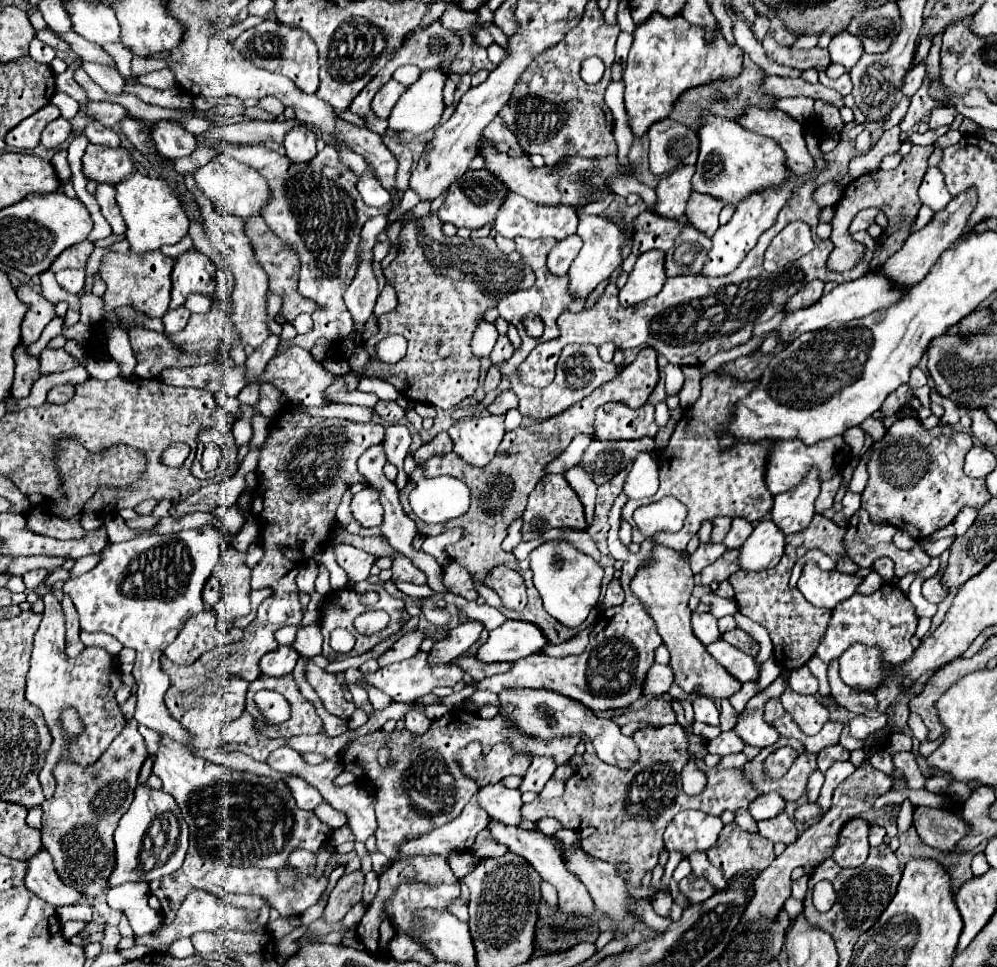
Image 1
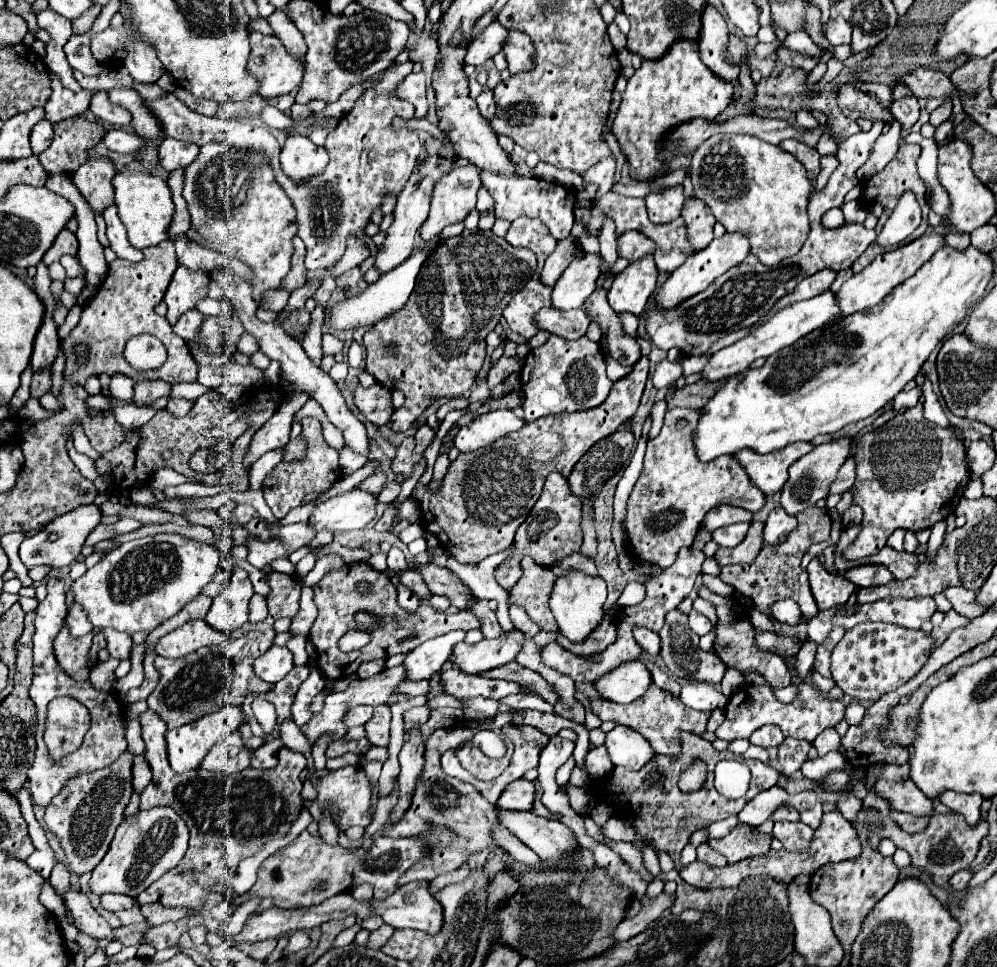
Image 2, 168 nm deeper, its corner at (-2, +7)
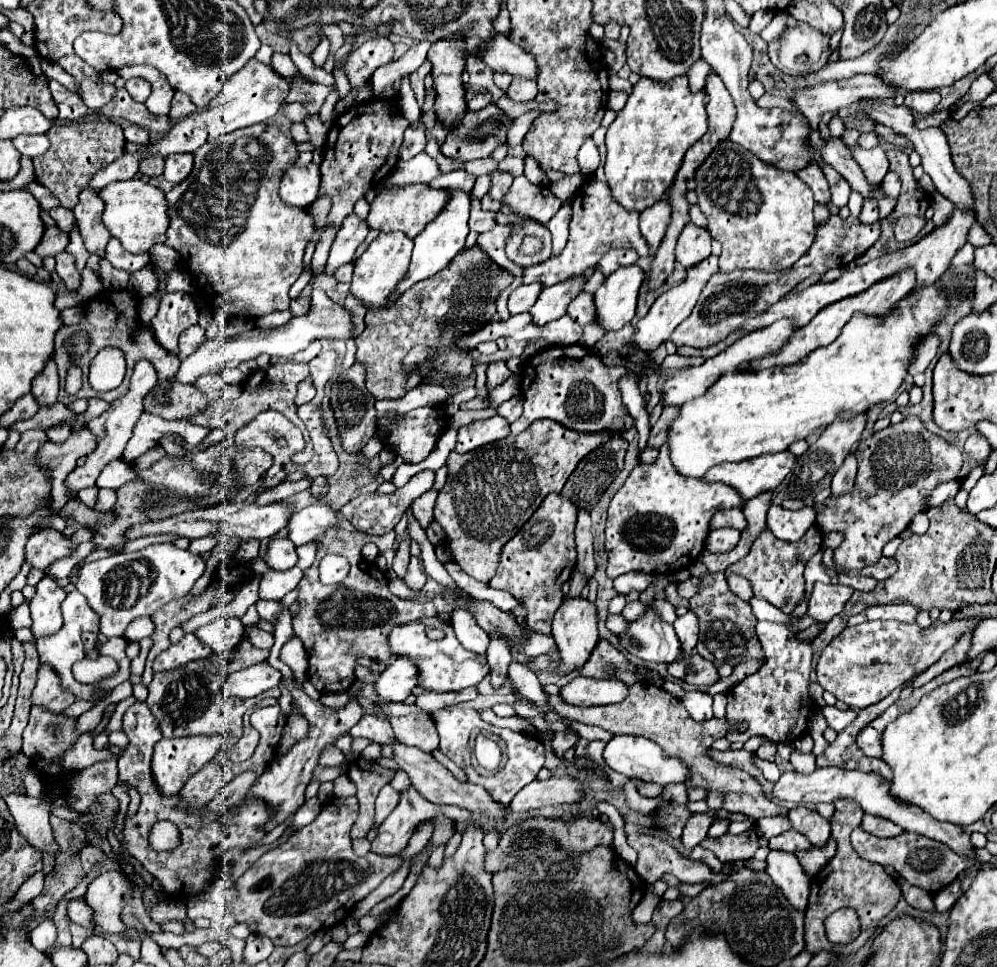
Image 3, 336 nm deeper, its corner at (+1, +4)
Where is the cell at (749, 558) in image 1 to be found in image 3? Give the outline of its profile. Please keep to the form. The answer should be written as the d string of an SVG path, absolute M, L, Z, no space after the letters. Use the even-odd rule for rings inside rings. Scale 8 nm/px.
M772 505L768 511L768 529L774 537L784 541L798 541L810 525L816 523L816 513L812 507L800 511L788 511L784 507Z

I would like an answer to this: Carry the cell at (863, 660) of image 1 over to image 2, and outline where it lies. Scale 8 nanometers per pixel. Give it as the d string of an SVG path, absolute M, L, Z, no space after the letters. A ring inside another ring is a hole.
M863 622L847 630L831 652L831 676L835 684L851 698L875 702L883 694L897 690L925 666L935 638L923 630L901 628L895 624Z

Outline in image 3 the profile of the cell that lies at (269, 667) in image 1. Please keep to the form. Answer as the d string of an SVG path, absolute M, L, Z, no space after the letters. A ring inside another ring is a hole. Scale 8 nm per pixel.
M262 661L238 673L232 673L224 683L224 691L232 697L246 699L246 697L256 697L270 687L278 687L280 681L282 673L274 669L268 661Z

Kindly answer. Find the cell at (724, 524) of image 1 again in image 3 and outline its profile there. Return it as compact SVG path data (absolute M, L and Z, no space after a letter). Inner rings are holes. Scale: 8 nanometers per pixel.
M734 507L734 509L718 511L710 521L710 529L718 529L718 527L734 527L734 529L742 531L746 527L746 519L742 515L742 509Z

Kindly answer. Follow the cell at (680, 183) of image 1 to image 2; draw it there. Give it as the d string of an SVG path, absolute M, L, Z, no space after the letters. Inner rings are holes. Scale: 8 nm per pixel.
M673 186L659 194L649 194L647 198L647 212L653 224L667 224L679 218L683 208L683 186Z

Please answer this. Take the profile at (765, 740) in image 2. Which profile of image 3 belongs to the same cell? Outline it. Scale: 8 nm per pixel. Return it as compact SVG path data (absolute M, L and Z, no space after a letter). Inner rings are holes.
M762 737L762 745L760 745L760 749L756 751L756 755L758 755L760 759L768 759L768 761L774 761L774 757L776 757L776 743L772 743L770 739Z

